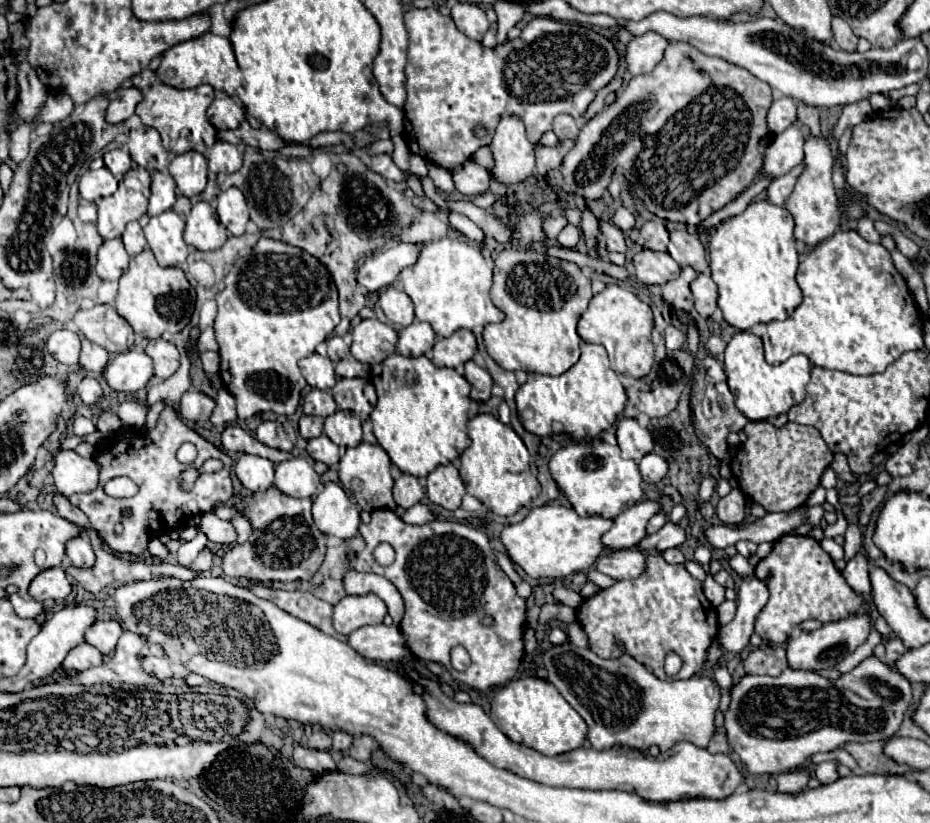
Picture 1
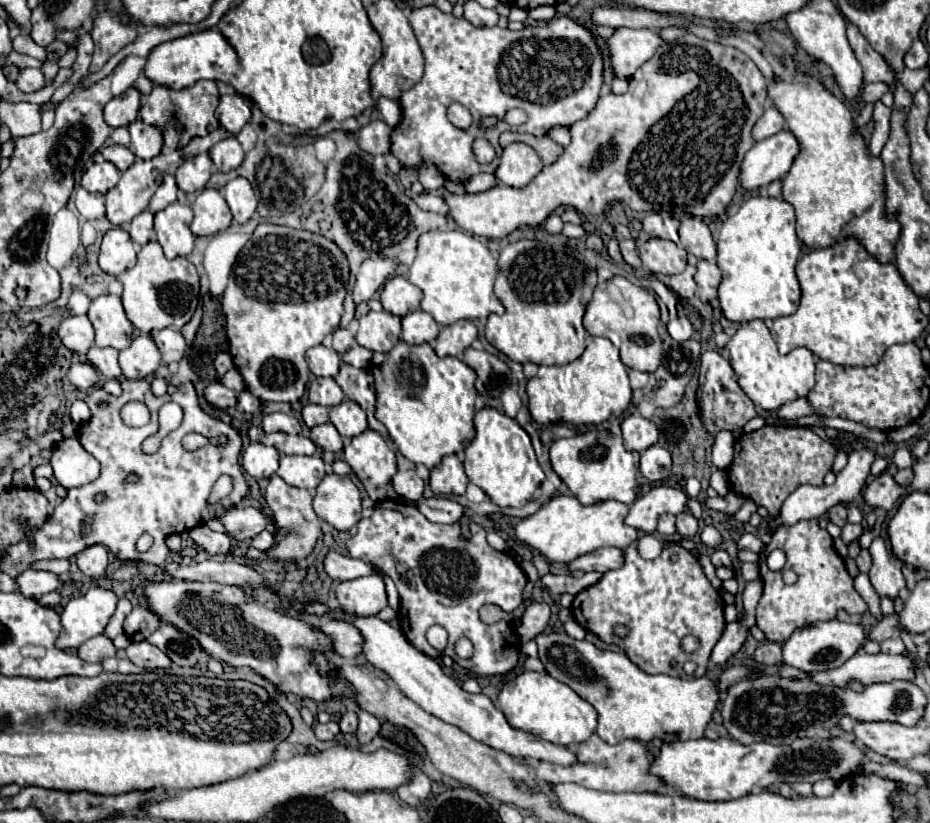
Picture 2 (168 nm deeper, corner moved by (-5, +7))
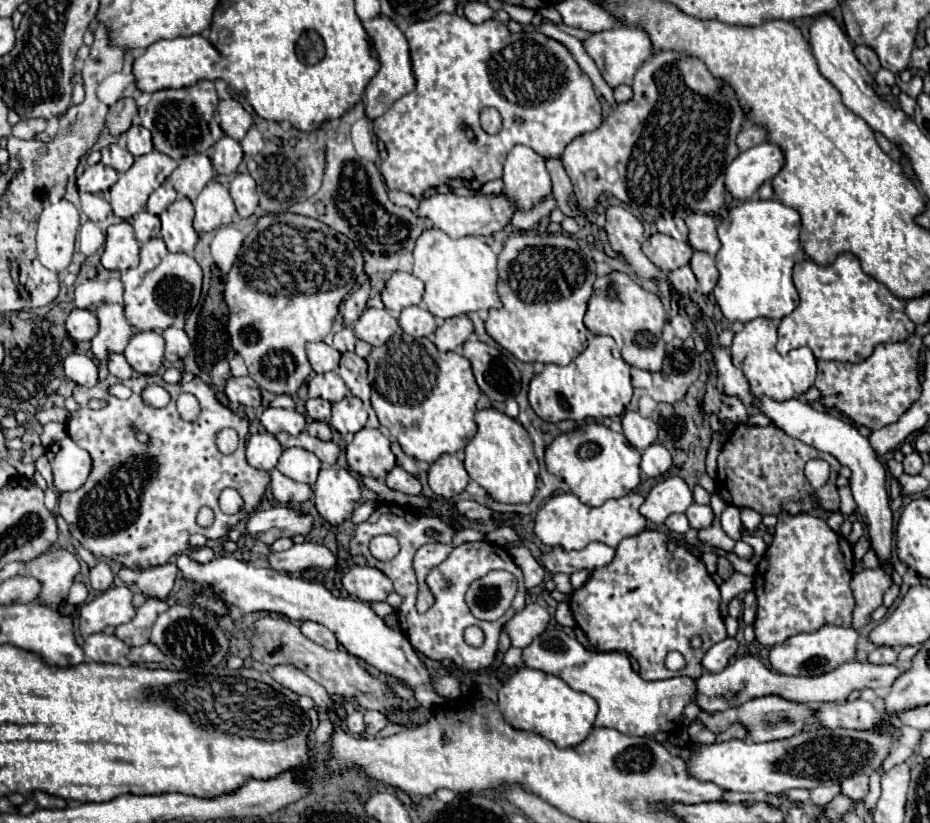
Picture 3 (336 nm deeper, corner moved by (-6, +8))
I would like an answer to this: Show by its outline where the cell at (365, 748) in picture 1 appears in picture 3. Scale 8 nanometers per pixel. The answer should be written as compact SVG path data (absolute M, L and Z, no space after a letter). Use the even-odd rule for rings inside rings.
M375 710L365 712L365 734L367 736L375 736L381 728L385 728L385 724L387 724L385 714L375 712Z

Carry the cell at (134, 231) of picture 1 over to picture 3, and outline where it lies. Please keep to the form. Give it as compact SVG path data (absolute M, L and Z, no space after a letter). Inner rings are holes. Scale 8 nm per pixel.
M141 210L139 214L135 214L133 220L131 220L131 224L133 224L135 236L137 236L137 240L141 244L147 242L147 240L151 240L151 238L155 238L159 234L159 228L161 228L159 218L153 216L153 214L149 214L147 210Z

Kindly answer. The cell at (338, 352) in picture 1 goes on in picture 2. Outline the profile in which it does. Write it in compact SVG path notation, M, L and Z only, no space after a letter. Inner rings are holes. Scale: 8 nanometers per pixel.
M348 329L334 331L334 349L338 355L344 355L354 345L354 335Z

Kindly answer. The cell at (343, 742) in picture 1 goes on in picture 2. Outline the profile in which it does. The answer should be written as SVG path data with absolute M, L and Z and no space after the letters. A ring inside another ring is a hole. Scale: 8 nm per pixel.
M348 711L340 719L340 731L342 733L354 733L358 729L358 715L354 711Z

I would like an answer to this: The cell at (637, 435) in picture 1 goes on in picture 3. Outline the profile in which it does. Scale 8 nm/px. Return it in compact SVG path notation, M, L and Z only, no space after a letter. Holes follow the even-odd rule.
M625 412L623 434L637 450L645 450L657 440L657 424L651 418L643 418L639 412Z

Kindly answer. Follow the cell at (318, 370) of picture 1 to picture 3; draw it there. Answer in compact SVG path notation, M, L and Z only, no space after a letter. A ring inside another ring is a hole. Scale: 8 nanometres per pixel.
M315 342L315 344L307 344L307 358L311 362L311 368L317 374L325 374L331 370L339 368L339 352L325 344L325 342Z

